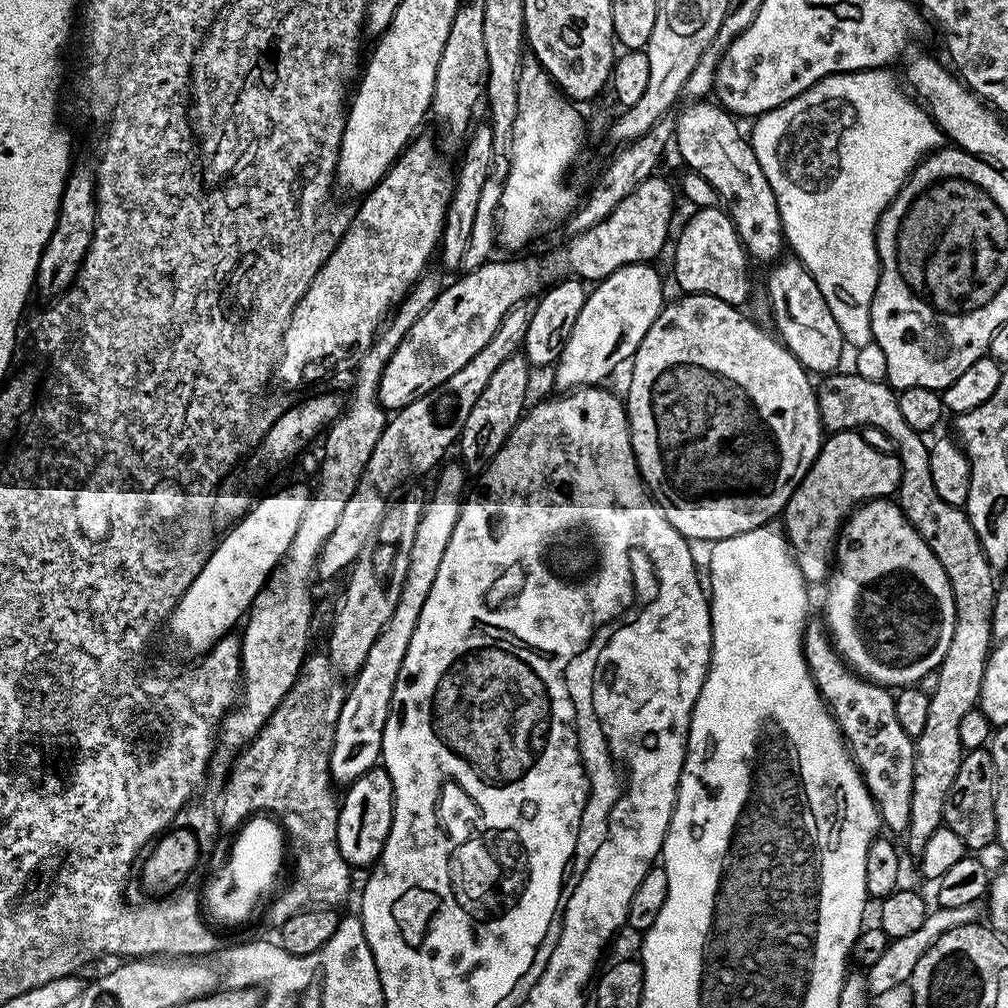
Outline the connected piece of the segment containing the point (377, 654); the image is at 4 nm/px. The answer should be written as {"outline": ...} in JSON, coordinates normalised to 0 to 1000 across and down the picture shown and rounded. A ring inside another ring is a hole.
{"outline":[[[452,458],[443,460],[436,465],[438,468],[433,476],[433,485],[429,493],[424,493],[421,509],[413,523],[411,542],[407,542],[405,551],[403,573],[397,583],[397,590],[393,592],[391,605],[375,629],[371,641],[367,641],[367,649],[363,649],[363,657],[353,666],[339,696],[339,708],[335,708],[327,750],[329,773],[334,779],[349,778],[378,757],[379,728],[389,699],[391,681],[395,677],[395,665],[399,665],[399,653],[403,653],[407,633],[411,633],[411,621],[415,621],[419,601],[423,601],[423,593],[427,593],[427,581],[431,581],[431,573],[435,573],[435,562],[438,558],[438,550],[442,550],[442,538],[446,538],[446,530],[450,530],[450,522],[456,513],[458,493],[461,491],[462,469],[459,463]]]}

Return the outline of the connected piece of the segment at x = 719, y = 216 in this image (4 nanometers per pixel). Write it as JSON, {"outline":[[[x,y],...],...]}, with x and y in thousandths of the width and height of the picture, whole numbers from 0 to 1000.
{"outline":[[[717,205],[692,206],[686,211],[688,214],[679,222],[675,235],[671,238],[671,251],[667,254],[667,270],[671,273],[671,282],[679,292],[691,294],[707,294],[721,302],[738,304],[742,298],[742,289],[746,282],[742,279],[742,262],[744,255],[734,241],[734,233],[730,231],[730,225],[722,215]]]}

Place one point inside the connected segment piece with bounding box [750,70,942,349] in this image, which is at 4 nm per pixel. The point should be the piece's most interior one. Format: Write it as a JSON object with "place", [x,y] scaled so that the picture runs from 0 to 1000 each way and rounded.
{"place":[829,155]}

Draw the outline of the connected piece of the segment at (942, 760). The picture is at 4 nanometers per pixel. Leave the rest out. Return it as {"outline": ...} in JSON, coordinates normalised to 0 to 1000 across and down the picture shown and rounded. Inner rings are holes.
{"outline":[[[830,367],[818,372],[817,382],[813,382],[814,422],[822,430],[858,425],[870,425],[879,430],[894,460],[893,505],[907,526],[911,526],[919,542],[927,546],[927,554],[935,558],[935,565],[938,565],[938,573],[946,589],[946,630],[942,632],[938,653],[935,653],[929,664],[932,682],[923,690],[923,709],[919,712],[919,720],[907,734],[907,782],[903,788],[903,815],[899,832],[902,843],[912,847],[919,835],[923,835],[927,823],[937,816],[940,785],[942,780],[946,780],[946,768],[950,768],[950,760],[956,754],[958,743],[950,727],[954,711],[962,708],[962,704],[972,697],[974,673],[978,669],[980,649],[986,642],[984,606],[989,580],[984,577],[986,564],[974,546],[974,538],[970,538],[970,530],[966,530],[959,507],[931,491],[927,473],[923,470],[922,438],[909,429],[907,423],[902,423],[899,415],[895,415],[895,407],[891,407],[892,392],[878,378],[863,379],[863,375],[850,373],[848,368],[837,368]]]}

